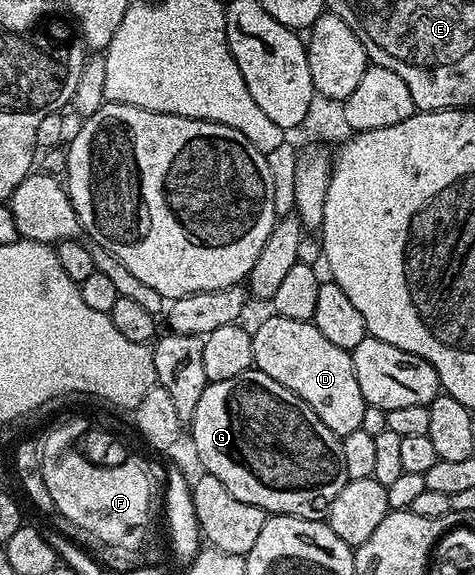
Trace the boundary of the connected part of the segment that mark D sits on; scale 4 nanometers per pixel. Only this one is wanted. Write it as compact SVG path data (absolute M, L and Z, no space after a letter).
M268 314L252 332L252 363L255 371L270 374L274 382L282 382L286 390L302 398L335 436L354 434L362 426L366 405L358 378L354 378L352 354L329 342L311 320Z

